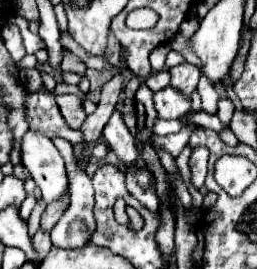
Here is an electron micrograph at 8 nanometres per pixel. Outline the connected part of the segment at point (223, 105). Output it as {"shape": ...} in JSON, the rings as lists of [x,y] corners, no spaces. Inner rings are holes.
{"shape":[[[220,99],[217,103],[217,117],[221,119],[221,123],[227,127],[231,121],[235,111],[234,105],[229,99]]]}

